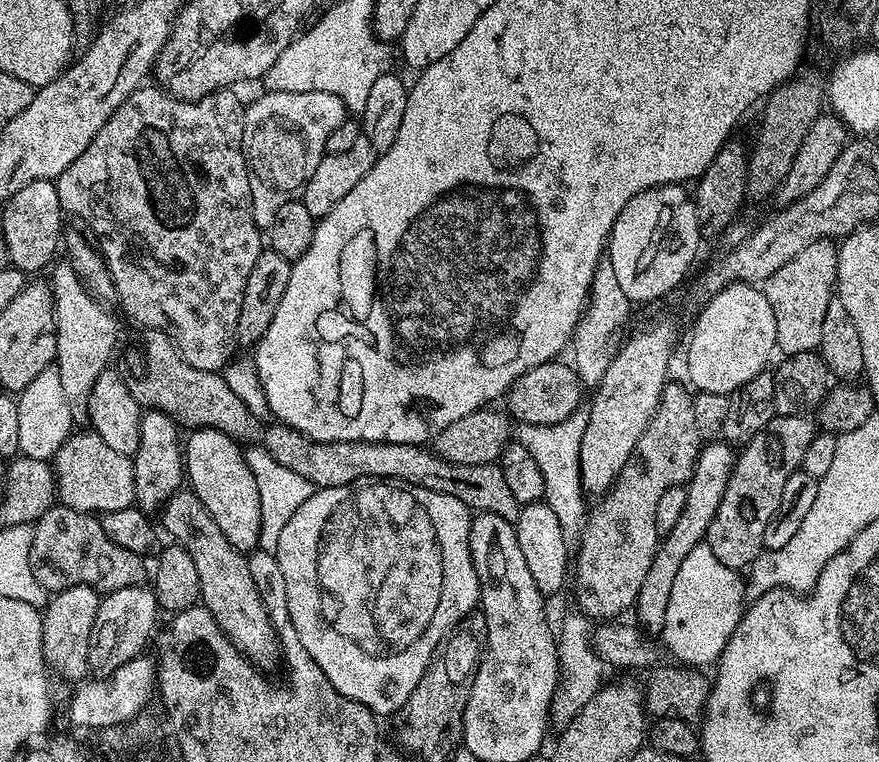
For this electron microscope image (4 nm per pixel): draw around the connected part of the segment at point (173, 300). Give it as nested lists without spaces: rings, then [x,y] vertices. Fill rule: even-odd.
[[[141,86],[130,93],[126,102],[122,102],[122,106],[118,106],[118,110],[114,110],[114,114],[106,122],[106,126],[102,126],[102,130],[98,130],[94,142],[90,142],[90,146],[86,146],[84,153],[70,165],[69,170],[72,172],[72,176],[76,176],[80,180],[80,184],[86,192],[86,214],[82,214],[82,218],[86,216],[90,220],[87,231],[96,247],[100,249],[100,257],[104,259],[110,270],[110,278],[114,282],[116,290],[116,300],[118,304],[121,304],[125,314],[138,323],[145,324],[145,329],[167,334],[183,354],[184,360],[190,362],[190,366],[207,372],[220,372],[228,367],[234,356],[232,351],[238,348],[236,331],[238,330],[238,320],[242,314],[246,280],[264,246],[261,229],[256,227],[252,217],[250,178],[248,177],[248,167],[244,161],[242,126],[244,125],[245,105],[240,104],[239,98],[232,90],[221,90],[203,96],[200,100],[200,116],[208,116],[208,124],[204,124],[204,128],[208,128],[208,132],[204,132],[204,136],[208,136],[208,140],[200,140],[200,144],[208,144],[208,172],[205,173],[204,168],[200,168],[200,172],[188,172],[188,168],[184,168],[184,164],[180,164],[180,156],[176,156],[176,152],[172,152],[172,140],[168,140],[168,127],[166,127],[168,112],[172,112],[172,108],[168,108],[168,104],[176,104],[179,98],[159,86],[148,87]],[[190,228],[194,228],[194,234],[192,234],[194,240],[184,240],[184,232],[188,232]],[[202,234],[204,234],[204,238],[206,238],[206,234],[220,234],[220,236],[216,236],[216,240],[198,240],[198,238],[202,238]]]

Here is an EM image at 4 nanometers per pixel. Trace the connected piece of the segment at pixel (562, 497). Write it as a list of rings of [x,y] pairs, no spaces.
[[[578,408],[564,420],[545,424],[523,423],[516,432],[517,443],[530,452],[542,472],[545,490],[544,502],[551,508],[560,522],[564,542],[570,550],[579,547],[581,534],[587,523],[586,501],[580,478],[580,458],[582,437],[589,424],[587,409]]]

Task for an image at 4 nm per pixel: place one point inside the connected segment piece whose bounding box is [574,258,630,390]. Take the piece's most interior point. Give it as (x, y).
(608, 305)

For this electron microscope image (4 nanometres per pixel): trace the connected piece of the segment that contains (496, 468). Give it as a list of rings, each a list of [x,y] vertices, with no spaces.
[[[279,422],[273,425],[264,436],[263,447],[287,470],[294,471],[317,489],[342,490],[346,485],[370,476],[377,480],[412,484],[416,488],[425,488],[438,494],[450,494],[450,498],[458,498],[458,502],[467,504],[469,509],[480,514],[497,516],[509,522],[515,522],[519,518],[522,506],[511,494],[499,463],[478,466],[455,464],[446,462],[433,451],[426,452],[428,450],[425,447],[412,444],[317,444]]]

